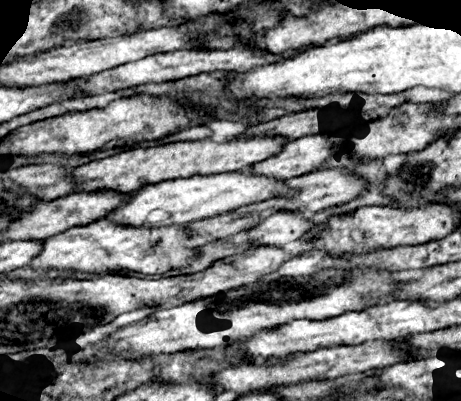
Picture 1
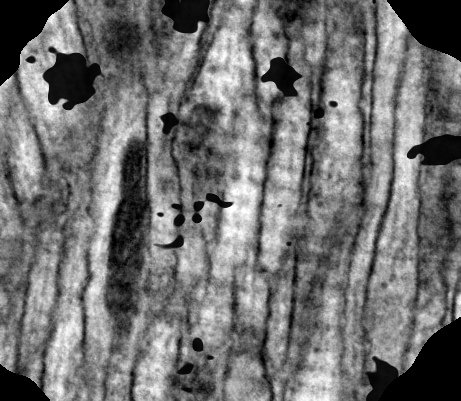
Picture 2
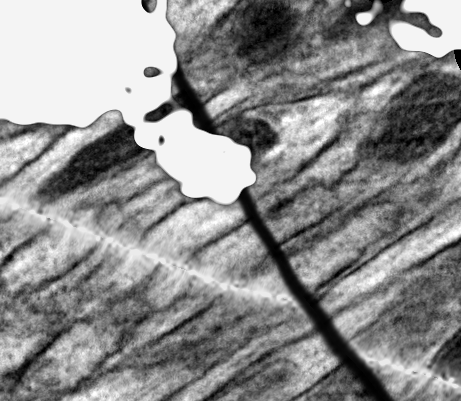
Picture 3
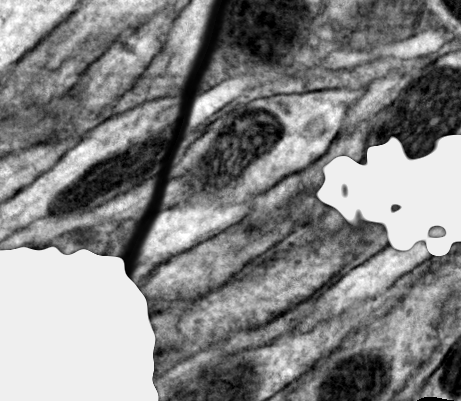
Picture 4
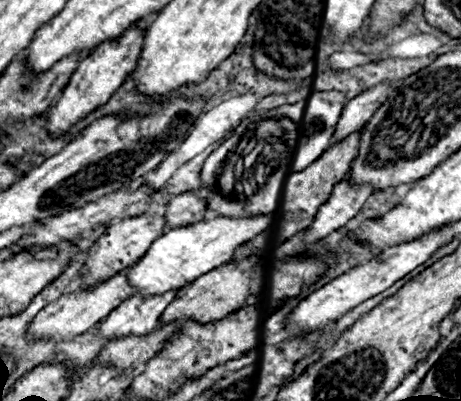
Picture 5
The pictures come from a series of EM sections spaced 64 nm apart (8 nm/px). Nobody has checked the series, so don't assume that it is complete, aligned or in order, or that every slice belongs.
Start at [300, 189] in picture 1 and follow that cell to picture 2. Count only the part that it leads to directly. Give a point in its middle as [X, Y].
[212, 313]

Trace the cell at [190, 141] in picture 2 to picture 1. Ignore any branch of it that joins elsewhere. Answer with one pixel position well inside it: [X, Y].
[101, 245]

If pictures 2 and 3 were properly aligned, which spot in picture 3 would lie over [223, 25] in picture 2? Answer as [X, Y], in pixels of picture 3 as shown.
[345, 92]

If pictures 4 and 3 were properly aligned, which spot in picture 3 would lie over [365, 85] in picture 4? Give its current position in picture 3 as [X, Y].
[356, 92]

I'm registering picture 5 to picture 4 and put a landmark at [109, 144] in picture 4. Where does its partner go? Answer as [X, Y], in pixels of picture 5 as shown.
[101, 142]

